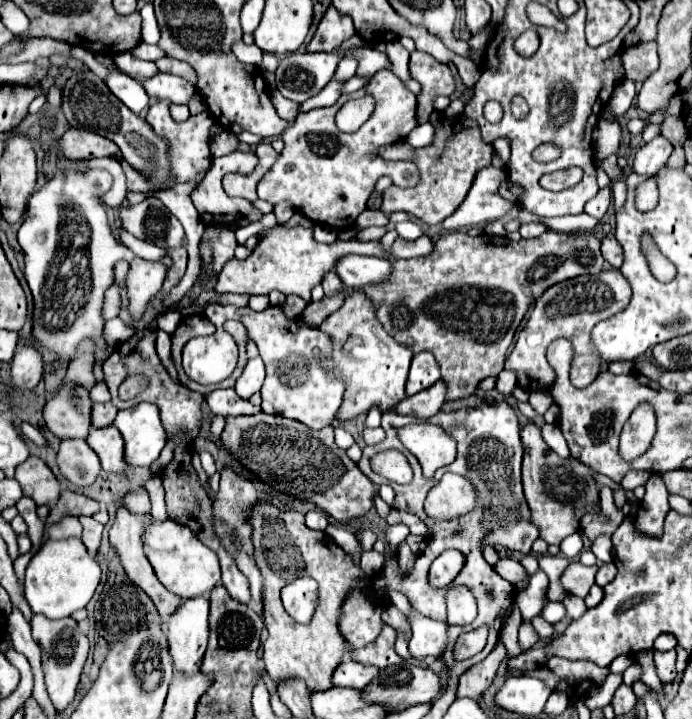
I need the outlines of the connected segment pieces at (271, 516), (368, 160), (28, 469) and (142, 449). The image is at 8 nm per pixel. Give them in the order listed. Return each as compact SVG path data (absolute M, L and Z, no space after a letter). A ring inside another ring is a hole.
M256 506L250 514L250 524L254 528L252 542L256 562L264 576L264 624L268 630L268 638L262 644L264 668L274 684L300 678L310 692L332 688L332 672L350 650L338 628L344 594L350 588L366 588L370 576L366 576L326 532L308 530L304 514L300 512L280 512L274 506ZM298 576L310 576L318 582L320 606L310 624L294 622L280 600L280 590Z
M380 70L372 76L366 88L342 94L334 106L316 108L296 116L296 120L284 130L284 150L280 152L280 158L258 184L258 198L274 206L288 200L312 222L326 224L336 232L354 228L358 214L366 210L370 192L380 177L391 177L397 186L416 186L418 183L419 170L413 162L386 161L378 156L380 146L404 140L416 124L416 96L390 70ZM364 94L370 94L376 100L376 108L368 122L364 122L354 134L340 132L334 122L336 112L348 100L364 98ZM407 171L409 179L404 176Z
M30 456L16 468L16 480L22 486L24 496L30 496L38 506L54 504L60 496L60 482L36 456Z
M140 402L128 410L118 410L114 424L126 442L124 454L130 466L148 468L158 460L168 436L156 406Z

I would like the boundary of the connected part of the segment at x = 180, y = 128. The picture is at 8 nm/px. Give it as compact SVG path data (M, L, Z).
M158 100L158 104L150 106L150 110L146 114L146 122L154 128L156 134L164 136L168 140L168 144L172 146L170 160L172 160L172 170L176 174L176 182L198 180L198 174L202 170L206 170L212 162L212 156L208 150L208 130L214 124L212 114L204 112L204 114L188 118L186 122L174 122L170 116L170 100Z

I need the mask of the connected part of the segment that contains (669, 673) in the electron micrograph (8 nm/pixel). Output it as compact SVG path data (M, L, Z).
M654 650L654 664L656 664L658 678L664 684L668 684L676 678L676 650L668 650L668 652Z

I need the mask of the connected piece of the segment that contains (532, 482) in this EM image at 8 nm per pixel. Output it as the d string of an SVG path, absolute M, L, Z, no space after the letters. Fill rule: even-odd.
M534 422L522 426L522 444L522 486L532 524L536 524L536 528L540 530L542 540L546 540L548 544L560 544L568 534L578 530L578 518L574 516L576 510L594 506L596 514L600 514L600 488L596 482L596 472L572 456L560 458L556 452L552 452Z

